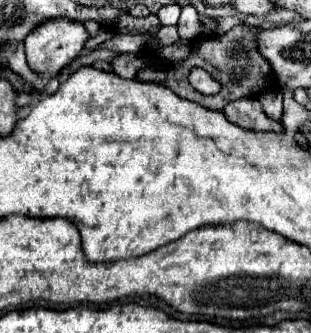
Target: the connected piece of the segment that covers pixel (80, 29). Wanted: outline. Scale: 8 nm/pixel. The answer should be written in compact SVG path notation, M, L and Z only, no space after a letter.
M48 20L40 28L36 28L34 34L28 34L28 38L24 40L28 66L40 78L44 78L44 80L50 82L52 78L58 76L58 72L68 62L72 62L80 54L80 50L82 50L82 46L84 46L86 40L88 40L88 32L86 32L84 24L74 22L74 20Z

